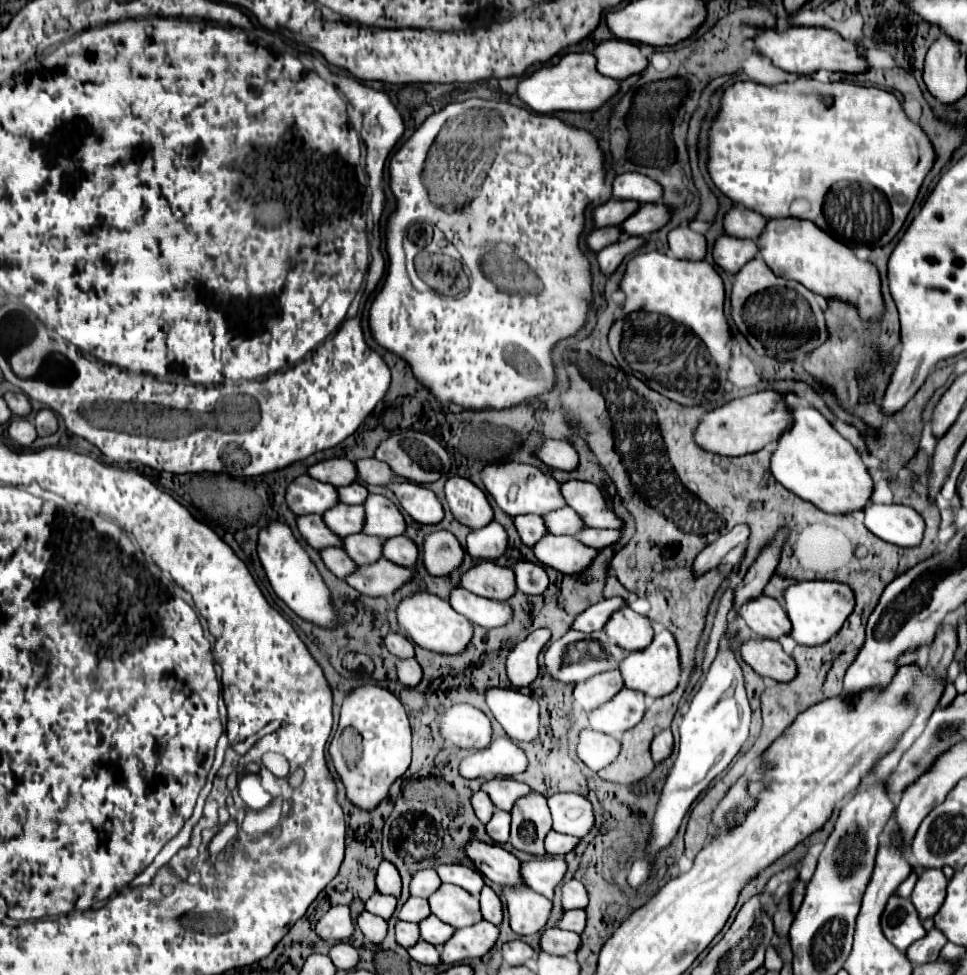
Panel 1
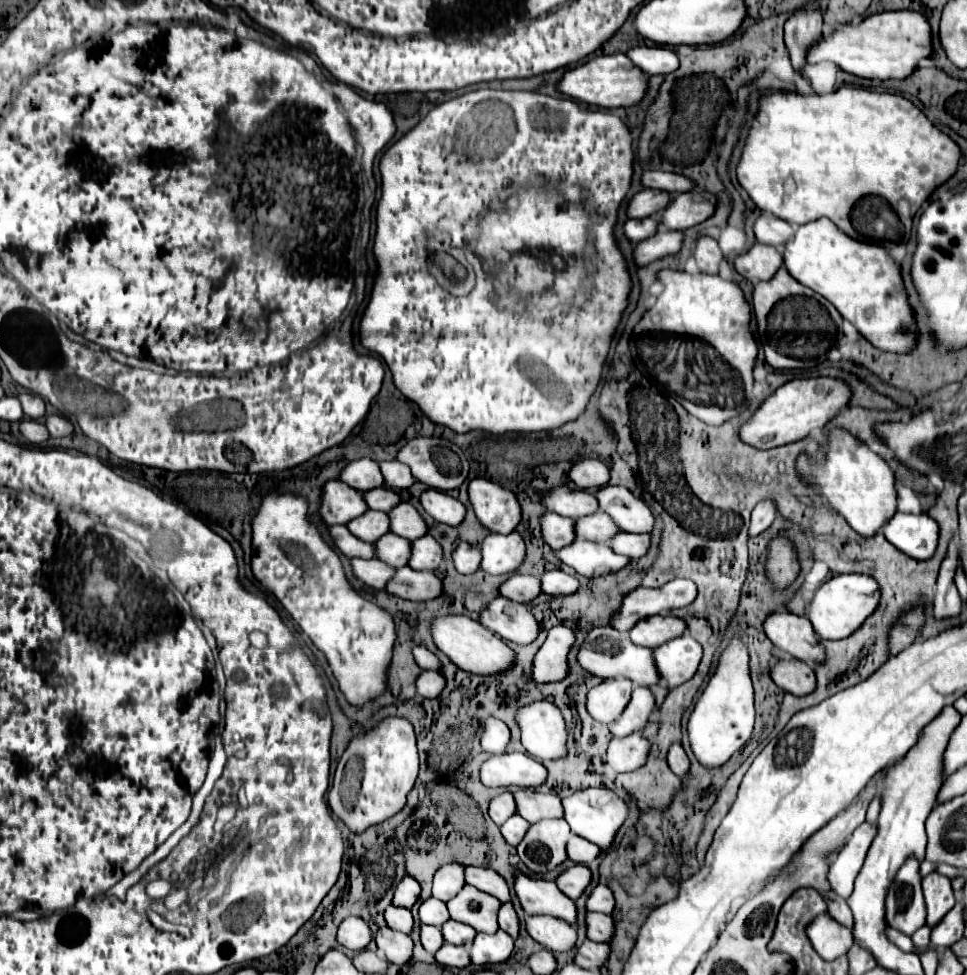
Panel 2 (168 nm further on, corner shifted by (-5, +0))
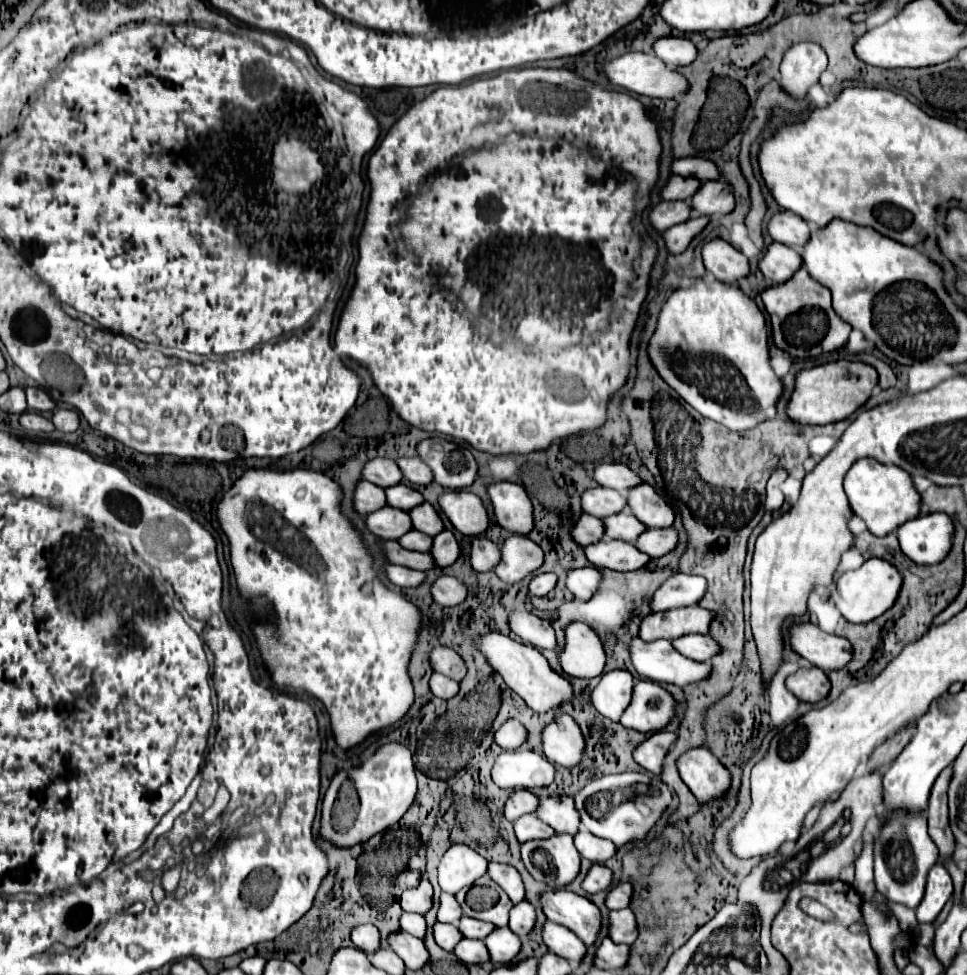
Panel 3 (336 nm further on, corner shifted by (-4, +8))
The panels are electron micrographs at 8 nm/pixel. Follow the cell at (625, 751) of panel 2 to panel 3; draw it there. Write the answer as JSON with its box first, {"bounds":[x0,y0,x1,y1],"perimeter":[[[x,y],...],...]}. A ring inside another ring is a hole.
{"bounds":[632,731,676,775],"perimeter":[[[658,731],[652,737],[648,737],[646,741],[642,741],[640,745],[634,747],[632,757],[634,761],[644,767],[646,771],[658,775],[664,755],[668,753],[668,747],[672,747],[672,739],[676,739],[676,733],[668,733],[668,731]]]}

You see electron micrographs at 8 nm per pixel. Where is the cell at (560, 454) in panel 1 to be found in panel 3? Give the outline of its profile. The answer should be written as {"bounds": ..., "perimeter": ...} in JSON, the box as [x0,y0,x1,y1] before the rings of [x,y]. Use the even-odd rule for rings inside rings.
{"bounds":[592,463,642,493],"perimeter":[[[620,463],[596,465],[592,479],[602,487],[610,487],[610,489],[616,489],[620,493],[626,491],[628,487],[634,487],[636,483],[642,483],[634,471],[630,471],[626,465],[620,465]]]}

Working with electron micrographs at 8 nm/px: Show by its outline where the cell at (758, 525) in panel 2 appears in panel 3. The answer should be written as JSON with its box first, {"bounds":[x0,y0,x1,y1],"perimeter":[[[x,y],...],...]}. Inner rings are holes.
{"bounds":[764,471,788,511],"perimeter":[[[774,471],[772,477],[768,479],[766,499],[764,499],[764,507],[766,507],[768,511],[776,511],[776,509],[782,507],[782,503],[784,503],[784,495],[782,495],[782,491],[780,491],[780,485],[784,483],[786,477],[788,477],[786,471]]]}

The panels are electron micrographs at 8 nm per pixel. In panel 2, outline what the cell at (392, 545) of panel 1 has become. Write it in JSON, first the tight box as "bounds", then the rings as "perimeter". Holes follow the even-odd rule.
{"bounds":[409,535,443,571],"perimeter":[[[423,535],[413,541],[413,553],[409,559],[411,569],[435,571],[443,563],[443,547],[433,535]]]}

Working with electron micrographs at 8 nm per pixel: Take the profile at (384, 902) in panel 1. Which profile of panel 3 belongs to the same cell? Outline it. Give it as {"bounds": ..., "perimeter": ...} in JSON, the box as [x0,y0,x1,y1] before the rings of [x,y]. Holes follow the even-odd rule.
{"bounds":[400,913,426,939],"perimeter":[[[402,913],[402,917],[400,917],[400,929],[408,931],[410,935],[418,935],[420,939],[424,939],[426,921],[418,913]]]}

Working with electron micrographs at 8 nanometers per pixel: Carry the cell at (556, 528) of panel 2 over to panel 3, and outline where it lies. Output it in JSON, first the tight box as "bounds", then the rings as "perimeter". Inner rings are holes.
{"bounds":[572,513,604,545],"perimeter":[[[580,513],[572,525],[572,539],[578,543],[578,545],[588,545],[588,543],[594,543],[596,539],[602,539],[604,537],[604,531],[602,531],[602,521],[594,515],[588,515],[588,513]]]}

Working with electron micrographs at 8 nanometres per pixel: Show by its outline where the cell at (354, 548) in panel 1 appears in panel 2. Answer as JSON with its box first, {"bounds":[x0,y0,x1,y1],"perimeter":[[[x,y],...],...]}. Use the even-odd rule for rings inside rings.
{"bounds":[375,533,411,569],"perimeter":[[[393,533],[383,535],[375,543],[375,547],[377,547],[377,557],[395,569],[405,567],[411,555],[411,541]]]}

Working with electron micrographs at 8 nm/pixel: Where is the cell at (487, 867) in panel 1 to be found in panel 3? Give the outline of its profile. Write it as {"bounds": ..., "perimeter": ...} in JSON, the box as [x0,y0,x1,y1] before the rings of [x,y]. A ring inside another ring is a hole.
{"bounds":[540,889,600,945],"perimeter":[[[550,889],[540,895],[540,905],[548,921],[568,927],[586,945],[596,941],[600,931],[600,911],[586,897],[568,889]]]}

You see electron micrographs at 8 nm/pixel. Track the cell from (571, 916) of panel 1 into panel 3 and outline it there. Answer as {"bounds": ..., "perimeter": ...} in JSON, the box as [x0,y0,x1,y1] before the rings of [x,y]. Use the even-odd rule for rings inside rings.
{"bounds":[608,909,636,945],"perimeter":[[[630,909],[610,911],[608,937],[614,943],[626,943],[626,945],[632,945],[636,941],[636,919],[634,919]]]}

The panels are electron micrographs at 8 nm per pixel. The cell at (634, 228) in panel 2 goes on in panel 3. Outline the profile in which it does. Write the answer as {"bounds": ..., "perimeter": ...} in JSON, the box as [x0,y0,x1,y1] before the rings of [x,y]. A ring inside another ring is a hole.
{"bounds":[648,201,692,231],"perimeter":[[[664,201],[650,211],[648,219],[656,231],[666,231],[668,227],[684,223],[690,217],[692,217],[692,211],[688,211],[686,201]]]}

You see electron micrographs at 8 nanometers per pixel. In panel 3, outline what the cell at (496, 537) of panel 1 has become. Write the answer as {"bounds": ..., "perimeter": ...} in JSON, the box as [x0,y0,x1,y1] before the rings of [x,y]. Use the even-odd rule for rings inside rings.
{"bounds":[494,535,544,583],"perimeter":[[[508,535],[500,543],[500,561],[494,573],[506,583],[516,583],[536,571],[542,561],[544,553],[534,541],[526,535]]]}

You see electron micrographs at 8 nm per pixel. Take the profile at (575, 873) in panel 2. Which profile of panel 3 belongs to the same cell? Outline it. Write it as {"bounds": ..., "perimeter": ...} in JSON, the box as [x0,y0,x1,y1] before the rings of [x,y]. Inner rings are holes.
{"bounds":[582,863,612,893],"perimeter":[[[594,863],[582,881],[582,889],[586,893],[596,893],[596,891],[608,889],[610,883],[612,883],[612,871],[606,865]]]}

